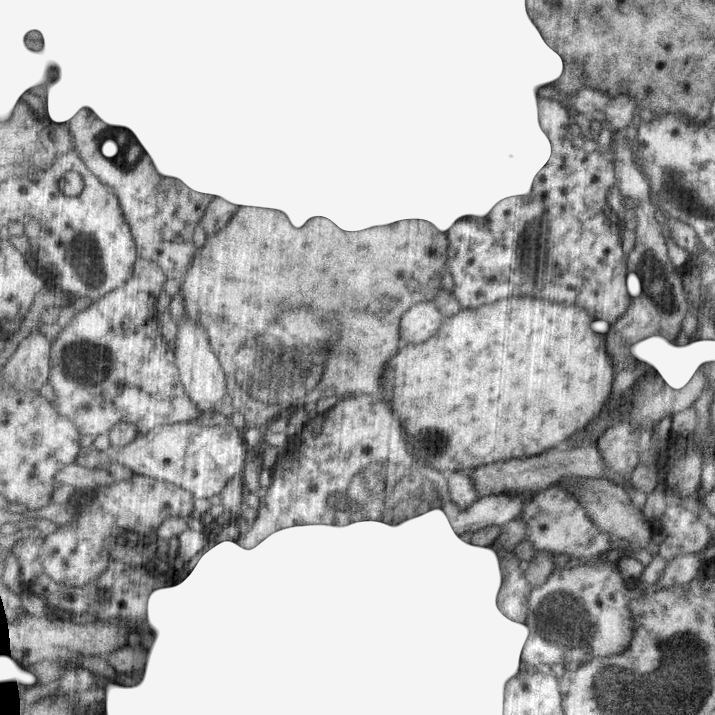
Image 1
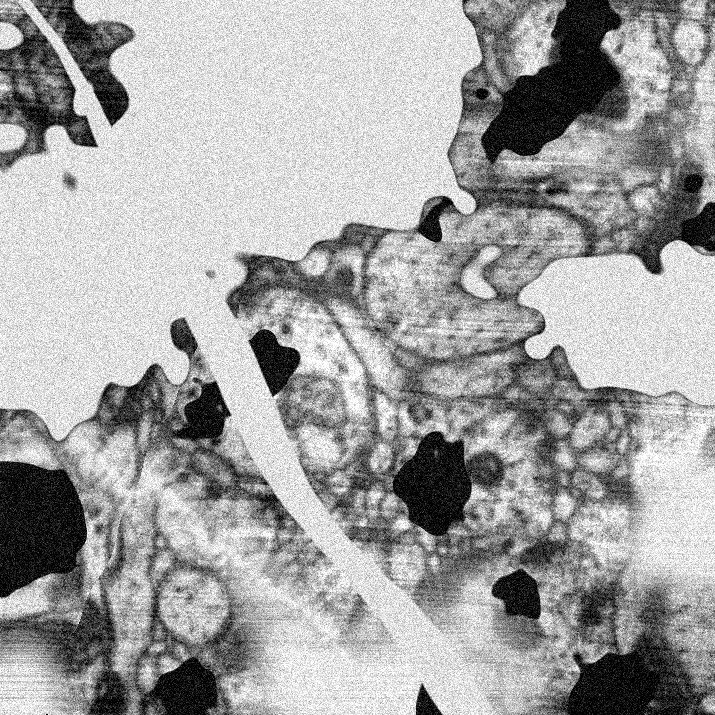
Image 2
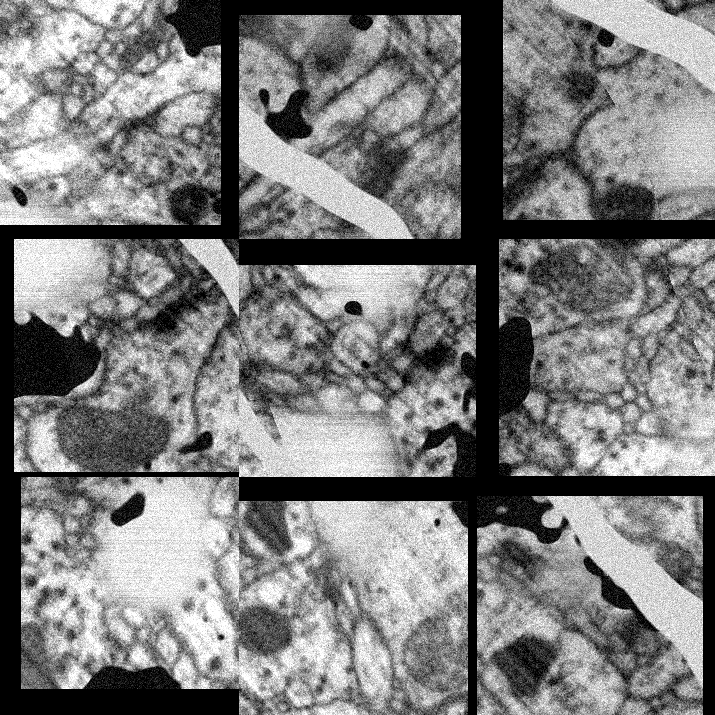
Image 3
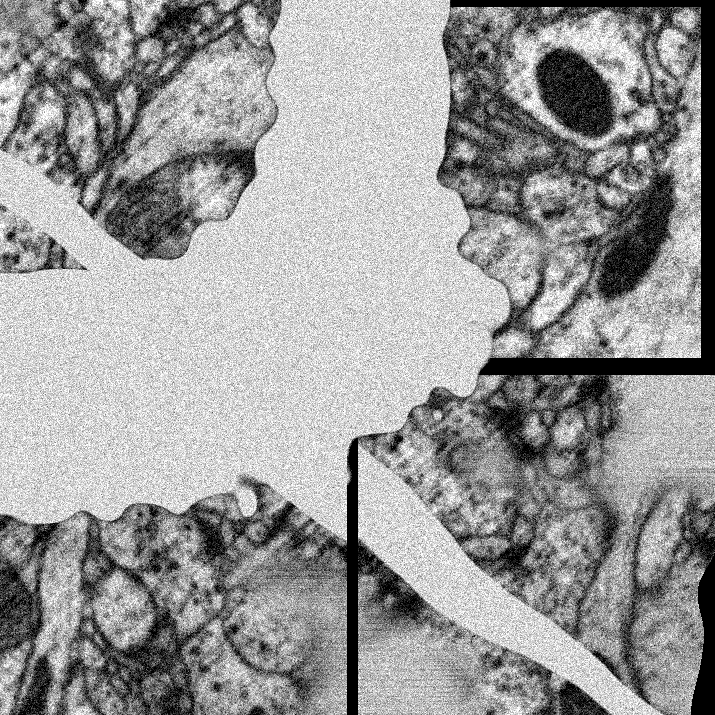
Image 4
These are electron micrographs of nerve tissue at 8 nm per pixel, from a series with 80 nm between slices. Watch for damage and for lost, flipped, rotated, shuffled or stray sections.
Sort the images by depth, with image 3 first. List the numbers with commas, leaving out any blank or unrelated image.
3, 1, 4, 2

